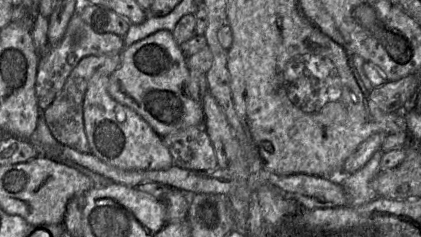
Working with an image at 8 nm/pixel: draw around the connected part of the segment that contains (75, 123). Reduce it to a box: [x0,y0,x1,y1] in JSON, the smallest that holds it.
[42,53,121,153]

